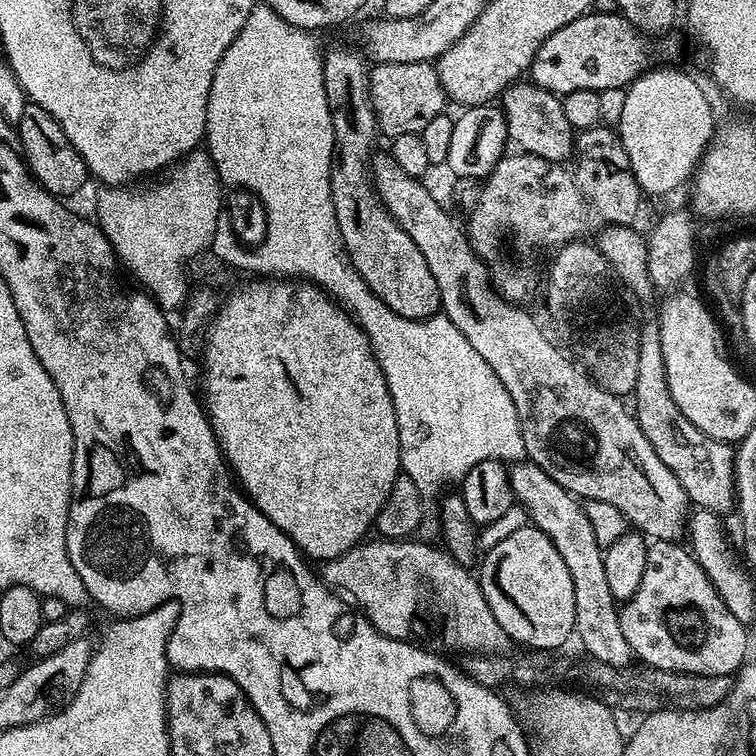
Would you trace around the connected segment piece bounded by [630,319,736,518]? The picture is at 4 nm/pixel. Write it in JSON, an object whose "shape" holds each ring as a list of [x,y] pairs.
{"shape":[[[655,319],[648,320],[639,325],[638,331],[638,376],[630,395],[638,426],[642,434],[646,434],[650,446],[654,446],[654,454],[670,466],[670,474],[678,478],[689,501],[697,509],[727,517],[727,512],[736,508],[736,453],[733,445],[710,438],[710,434],[702,434],[702,430],[678,410],[678,402],[674,402],[670,394],[670,382],[666,382],[666,358],[662,358],[659,323]]]}

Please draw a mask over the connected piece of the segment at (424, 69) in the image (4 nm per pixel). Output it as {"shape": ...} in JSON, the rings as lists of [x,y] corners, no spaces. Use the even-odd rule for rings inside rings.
{"shape":[[[431,63],[376,64],[368,77],[368,93],[376,111],[379,131],[391,138],[402,134],[419,134],[434,118],[445,115],[450,101],[440,76]]]}

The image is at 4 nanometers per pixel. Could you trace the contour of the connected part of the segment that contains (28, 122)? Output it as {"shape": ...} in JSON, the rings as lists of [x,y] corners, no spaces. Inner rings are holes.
{"shape":[[[28,102],[22,110],[22,118],[18,125],[18,148],[29,172],[35,176],[44,191],[57,198],[72,196],[87,180],[90,180],[88,167],[74,150],[70,138],[62,130],[62,126],[42,106]]]}

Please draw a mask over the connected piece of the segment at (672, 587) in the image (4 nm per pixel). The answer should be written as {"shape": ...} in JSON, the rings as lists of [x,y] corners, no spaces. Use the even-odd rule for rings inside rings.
{"shape":[[[670,540],[649,543],[642,586],[638,586],[631,598],[623,601],[619,613],[622,634],[626,642],[630,642],[633,657],[649,668],[702,675],[733,675],[739,673],[745,663],[749,629],[723,604],[710,578],[683,543]]]}

